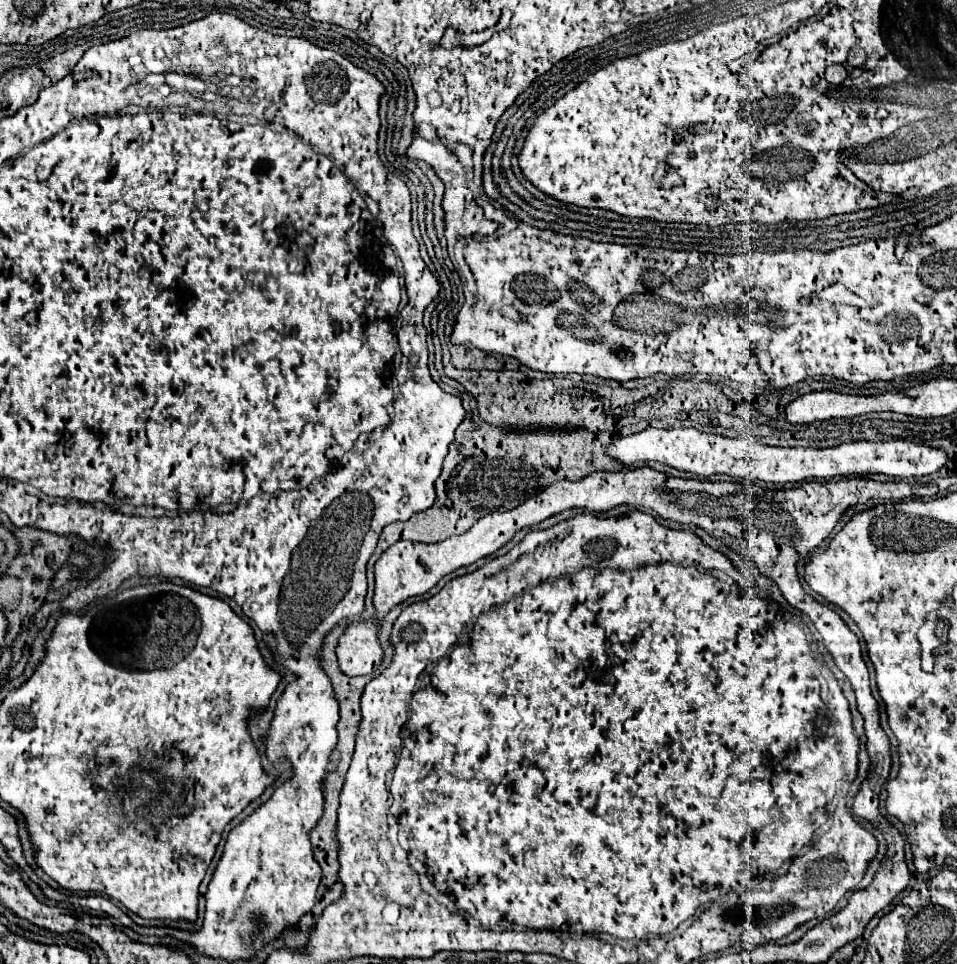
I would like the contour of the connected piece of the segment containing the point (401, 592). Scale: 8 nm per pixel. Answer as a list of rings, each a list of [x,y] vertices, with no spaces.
[[[639,467],[633,471],[617,471],[617,473],[591,473],[579,481],[555,481],[545,487],[539,495],[527,499],[523,505],[511,511],[495,511],[481,517],[467,533],[449,537],[435,545],[397,541],[391,545],[381,559],[375,563],[375,595],[373,607],[375,617],[371,621],[353,621],[343,631],[343,637],[337,641],[337,661],[341,673],[349,677],[375,673],[383,661],[383,647],[379,643],[379,621],[399,603],[409,599],[411,595],[423,595],[437,581],[453,573],[459,567],[467,567],[503,547],[519,529],[533,527],[543,519],[561,513],[565,509],[587,509],[587,511],[609,511],[617,505],[633,505],[633,507],[649,507],[659,517],[695,525],[705,529],[711,537],[721,539],[733,551],[747,551],[751,559],[755,559],[761,575],[771,577],[789,605],[803,611],[811,617],[817,631],[823,635],[825,647],[831,651],[837,667],[851,681],[859,713],[865,719],[867,733],[867,751],[873,761],[867,779],[863,781],[859,793],[855,795],[853,811],[857,817],[869,819],[875,827],[879,827],[887,839],[887,855],[899,855],[899,845],[905,845],[901,833],[891,821],[879,811],[879,795],[883,783],[889,779],[891,771],[891,743],[885,731],[879,725],[879,705],[869,689],[869,673],[867,665],[861,657],[861,647],[857,635],[845,625],[845,621],[829,607],[819,605],[799,583],[797,577],[797,561],[805,559],[809,551],[821,545],[841,515],[859,503],[867,503],[869,499],[909,499],[917,497],[917,485],[909,483],[877,483],[871,479],[841,479],[829,483],[803,483],[795,489],[765,489],[755,483],[729,483],[729,481],[693,481],[693,479],[677,479],[649,467]]]

